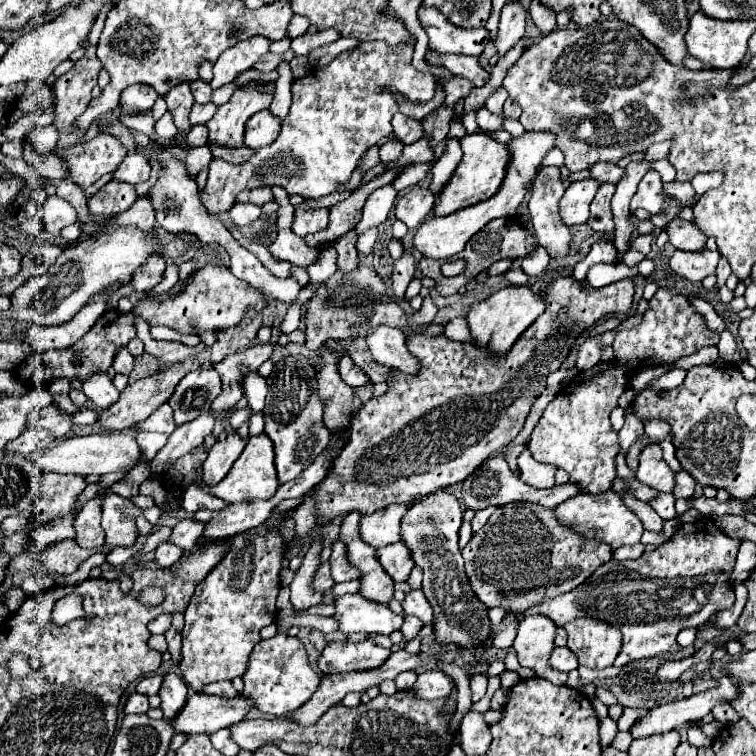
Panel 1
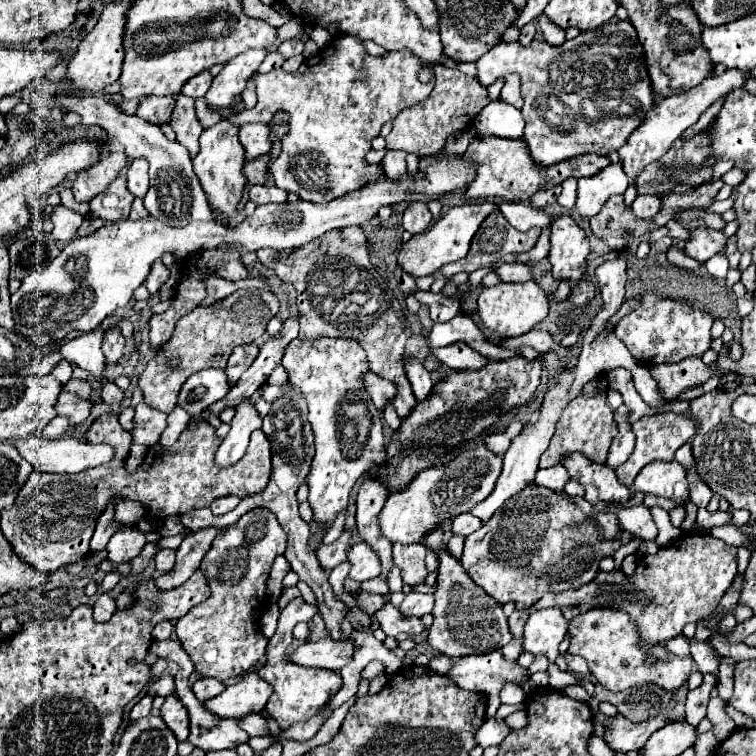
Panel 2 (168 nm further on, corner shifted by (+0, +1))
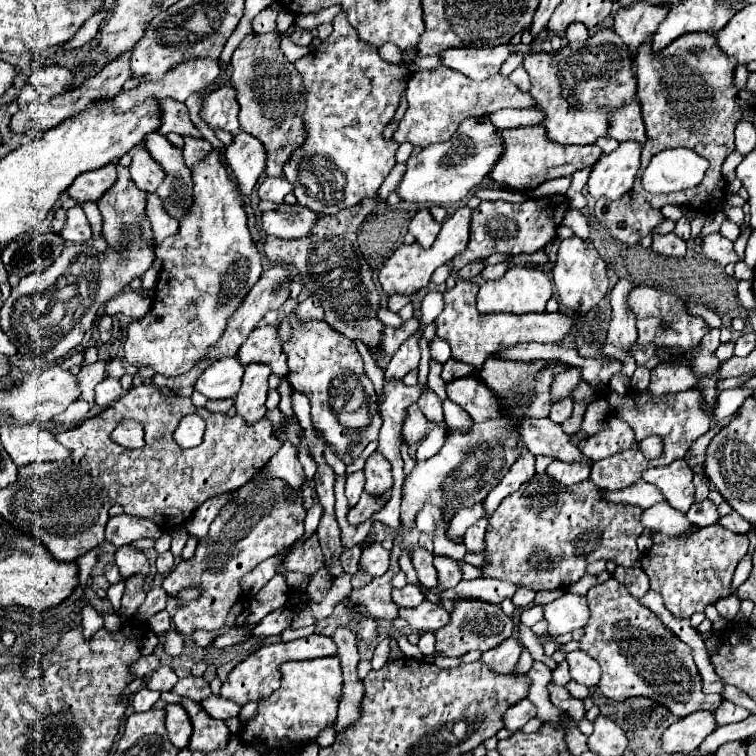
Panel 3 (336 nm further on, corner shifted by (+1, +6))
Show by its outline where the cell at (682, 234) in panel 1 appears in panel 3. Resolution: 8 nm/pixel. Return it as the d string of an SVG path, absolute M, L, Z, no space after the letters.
M721 233L707 235L701 243L701 251L707 259L711 259L723 267L737 261L737 255L733 251L733 243L729 239L725 239Z

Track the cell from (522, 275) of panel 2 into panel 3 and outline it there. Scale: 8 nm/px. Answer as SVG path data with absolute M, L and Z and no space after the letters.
M497 263L497 265L487 265L483 271L481 271L481 279L489 281L489 279L499 279L503 277L503 273L507 273L509 265L507 263Z

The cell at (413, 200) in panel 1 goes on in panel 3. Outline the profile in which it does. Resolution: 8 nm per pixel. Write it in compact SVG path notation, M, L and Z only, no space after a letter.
M421 209L413 215L411 219L411 225L409 225L409 233L415 237L415 241L421 245L421 247L431 247L431 243L435 241L437 233L441 229L441 223L437 223L435 219L431 219L431 213L429 209Z

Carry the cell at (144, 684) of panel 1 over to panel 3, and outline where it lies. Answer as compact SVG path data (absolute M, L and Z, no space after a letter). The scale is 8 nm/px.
M159 667L147 681L147 687L149 689L155 689L155 691L171 691L173 685L177 683L177 675L171 667Z

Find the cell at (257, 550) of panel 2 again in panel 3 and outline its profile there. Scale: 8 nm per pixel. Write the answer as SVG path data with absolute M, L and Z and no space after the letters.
M263 479L259 483L243 485L233 501L211 523L209 533L199 541L193 559L181 561L165 579L163 589L175 593L187 585L203 587L199 599L177 609L173 623L183 639L193 639L195 631L221 631L233 605L243 603L245 591L239 581L249 575L261 561L293 545L303 535L305 509L297 491L297 501L289 503L283 499L281 479Z

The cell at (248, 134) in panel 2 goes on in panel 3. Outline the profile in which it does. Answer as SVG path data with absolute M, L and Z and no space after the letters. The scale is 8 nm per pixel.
M239 131L233 137L233 143L225 149L225 159L231 171L235 173L235 179L239 179L241 193L249 197L253 185L265 169L263 145L253 135Z

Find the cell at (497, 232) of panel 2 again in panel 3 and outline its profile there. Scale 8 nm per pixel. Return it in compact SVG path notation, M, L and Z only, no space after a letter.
M565 195L527 199L523 203L483 201L473 211L471 237L469 237L467 249L463 253L455 255L451 261L453 271L459 271L469 263L483 261L493 253L535 253L535 251L543 249L555 237L555 227L561 223L567 207L569 207L569 203L567 203Z

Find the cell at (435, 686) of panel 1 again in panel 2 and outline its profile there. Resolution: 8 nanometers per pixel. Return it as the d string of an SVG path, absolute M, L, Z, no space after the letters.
M502 650L490 652L488 656L464 656L454 662L456 664L448 674L456 680L456 684L460 684L460 688L492 696L492 712L488 712L488 718L494 718L500 708L502 686L508 682L522 686L528 678L528 670L516 660L506 660Z

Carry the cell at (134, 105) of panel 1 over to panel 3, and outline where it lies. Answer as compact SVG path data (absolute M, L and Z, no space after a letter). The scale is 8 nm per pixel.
M163 99L163 101L159 101L159 113L161 113L161 117L159 117L161 119L159 133L167 135L167 133L175 131L179 135L201 137L201 133L197 131L197 127L189 119L185 103L175 101L175 99Z

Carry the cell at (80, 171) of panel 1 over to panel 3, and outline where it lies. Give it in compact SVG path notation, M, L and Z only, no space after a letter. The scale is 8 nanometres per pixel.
M109 163L99 171L79 175L79 179L75 179L75 183L71 183L71 187L65 193L77 203L97 201L115 183L115 179L117 179L117 163Z

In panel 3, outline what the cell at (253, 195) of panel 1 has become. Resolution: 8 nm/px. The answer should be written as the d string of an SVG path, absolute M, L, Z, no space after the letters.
M265 177L263 183L259 185L259 199L273 201L273 203L283 203L285 195L293 191L293 185L285 177Z

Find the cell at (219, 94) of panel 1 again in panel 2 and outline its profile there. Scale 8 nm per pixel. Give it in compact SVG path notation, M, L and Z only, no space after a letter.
M336 34L330 42L334 42L330 48L320 50L312 58L306 58L296 72L284 72L282 68L276 68L270 74L254 74L252 78L258 92L257 105L227 118L239 127L253 122L268 124L275 110L286 110L290 116L290 132L282 140L282 154L272 164L272 176L278 188L294 192L302 200L314 204L328 204L330 200L354 192L384 176L382 166L368 166L364 160L366 152L372 148L372 138L380 134L384 122L394 120L404 108L428 98L432 92L432 82L422 84L418 80L418 70L422 68L420 58L408 50L388 52L384 58L374 58L366 52L362 40L350 34Z

